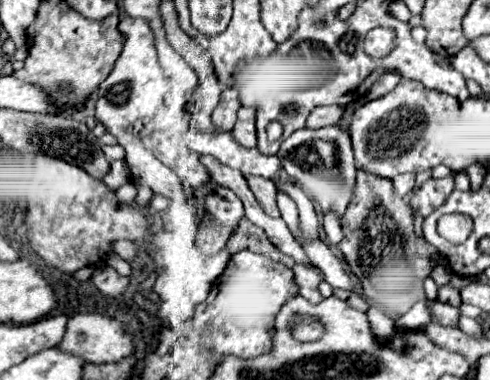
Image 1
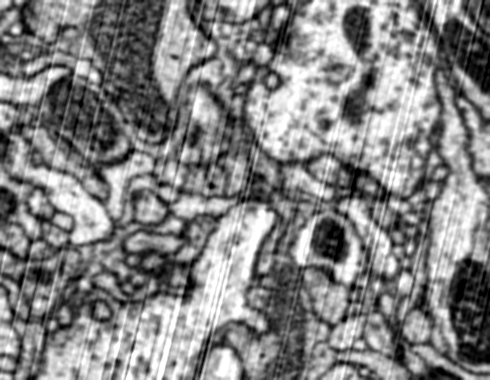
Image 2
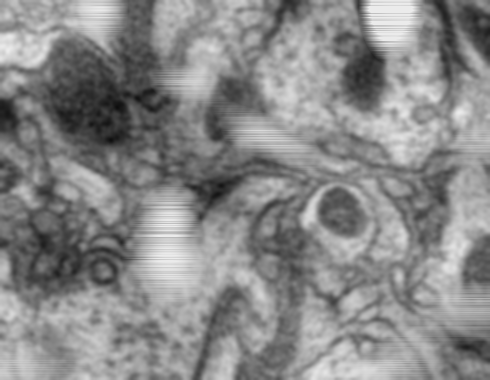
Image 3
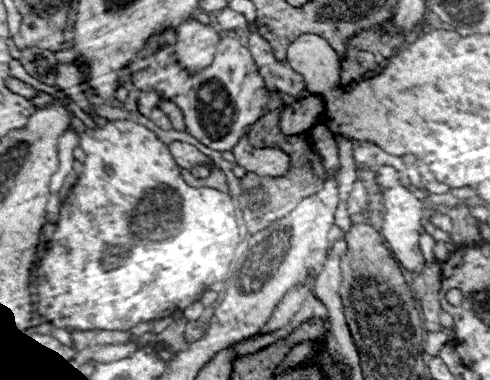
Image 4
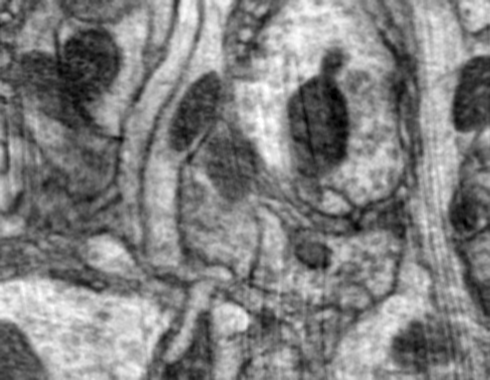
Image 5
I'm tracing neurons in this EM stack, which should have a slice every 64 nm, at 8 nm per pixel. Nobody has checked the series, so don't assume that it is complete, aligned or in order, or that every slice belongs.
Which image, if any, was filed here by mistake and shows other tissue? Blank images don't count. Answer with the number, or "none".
1

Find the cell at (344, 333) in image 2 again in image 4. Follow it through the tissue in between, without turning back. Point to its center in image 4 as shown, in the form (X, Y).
(231, 19)

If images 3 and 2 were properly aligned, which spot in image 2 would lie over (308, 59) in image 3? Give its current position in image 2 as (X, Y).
(298, 89)

